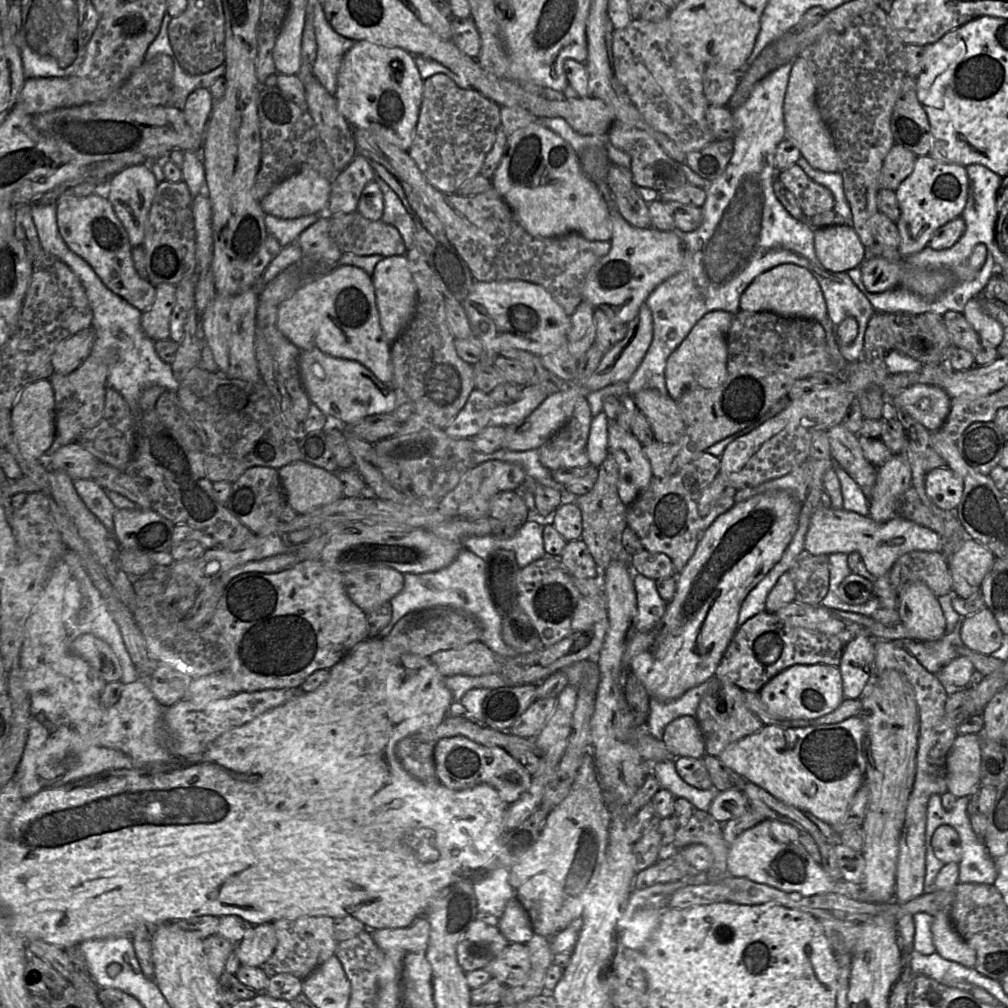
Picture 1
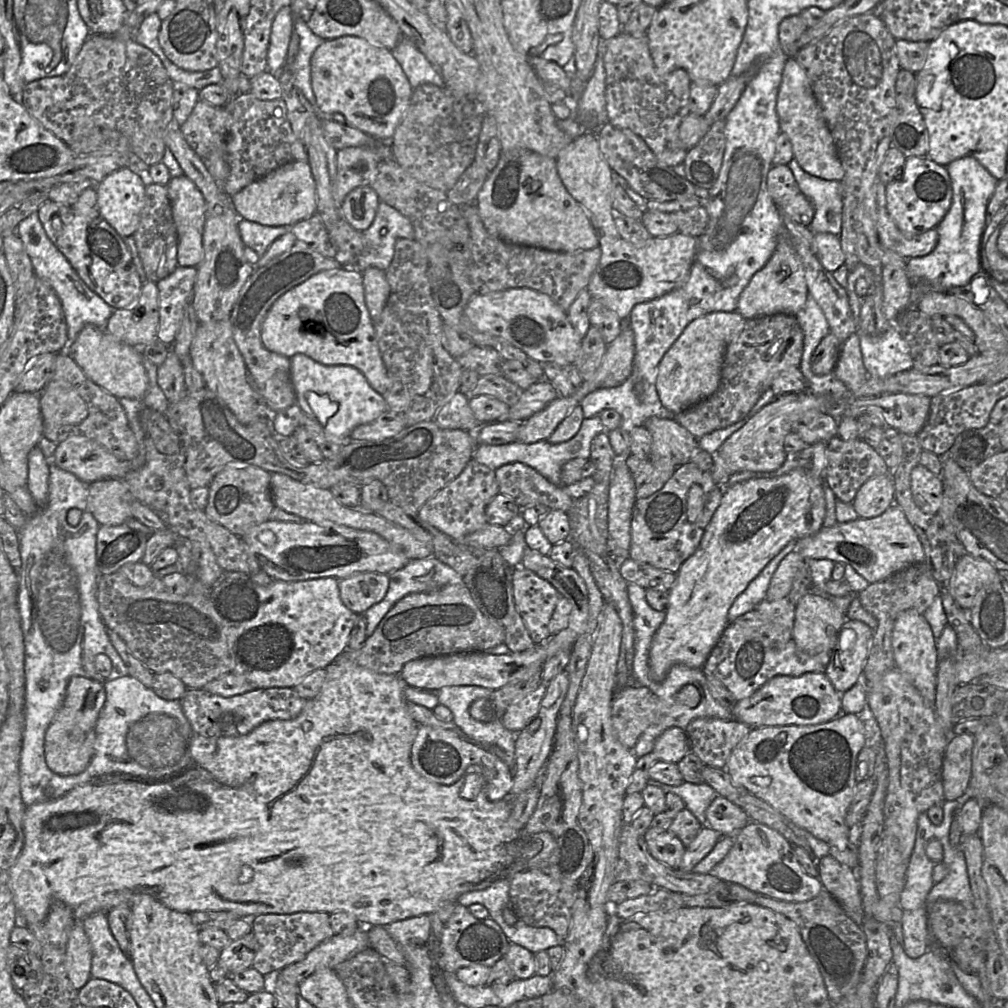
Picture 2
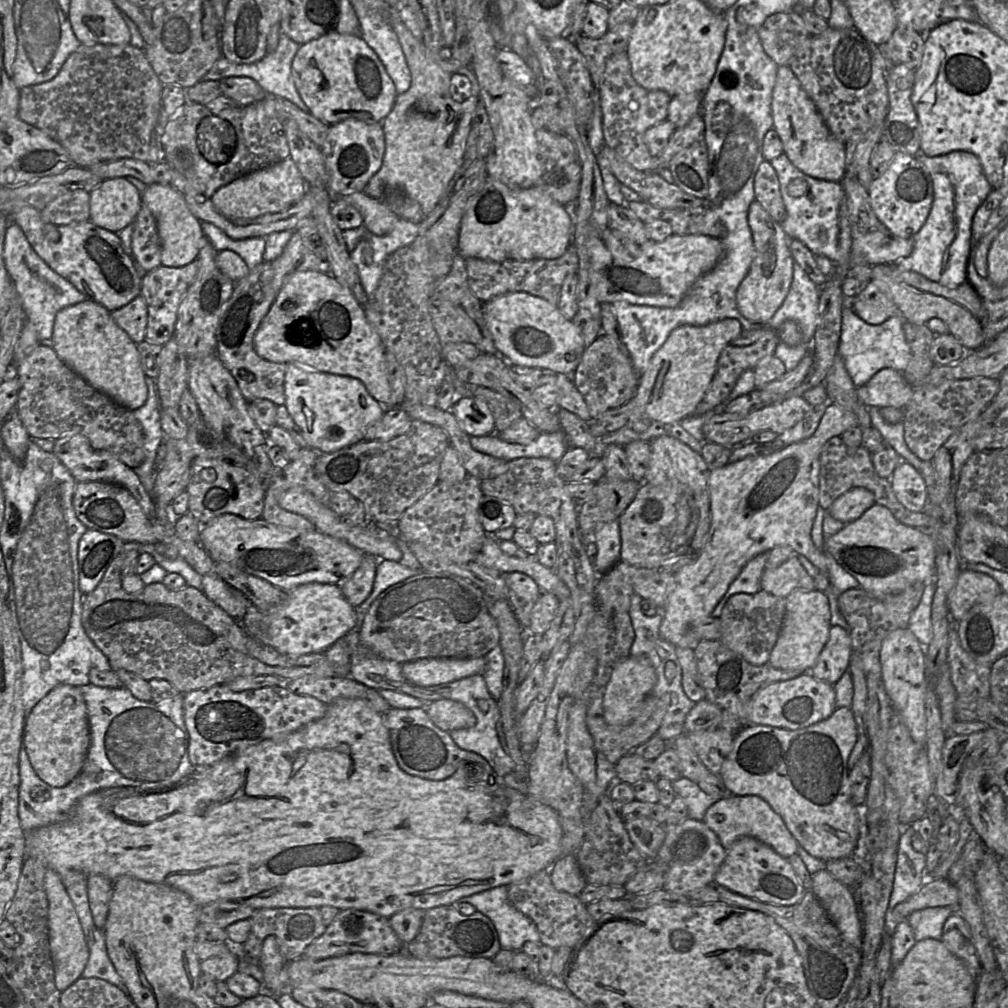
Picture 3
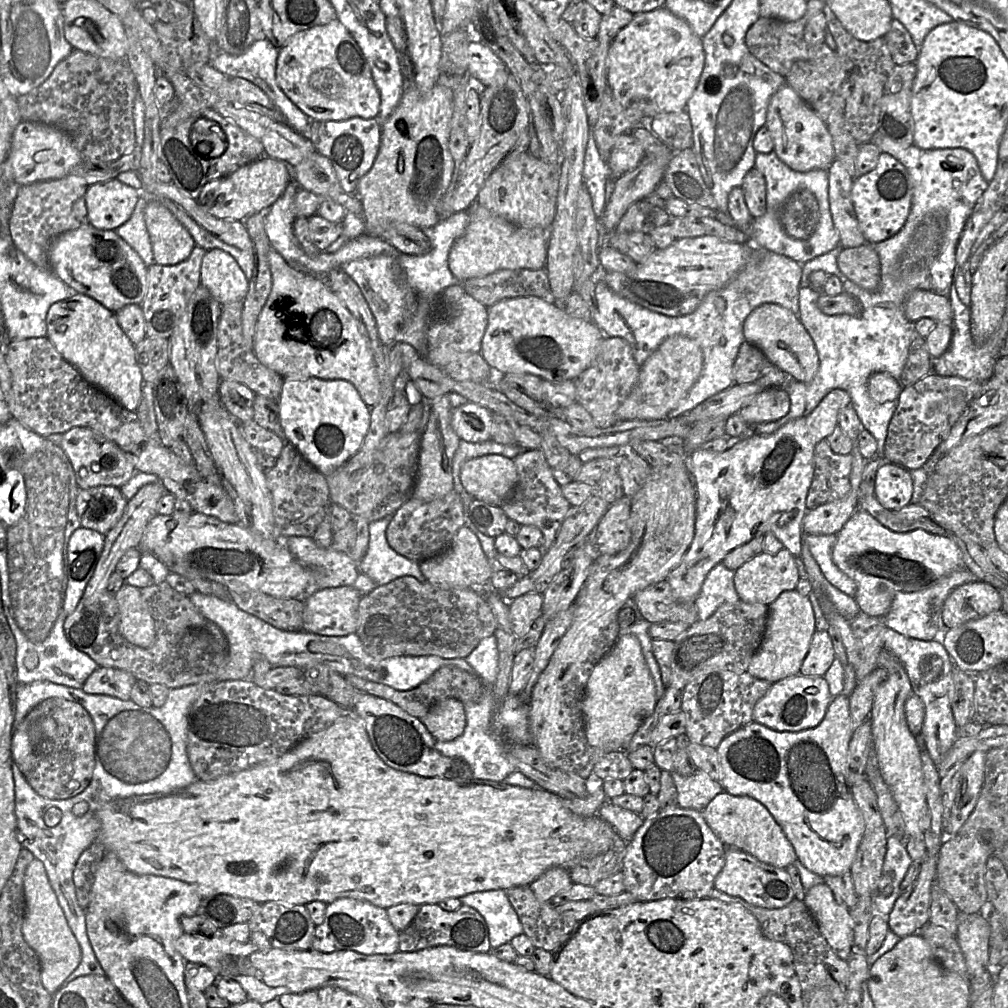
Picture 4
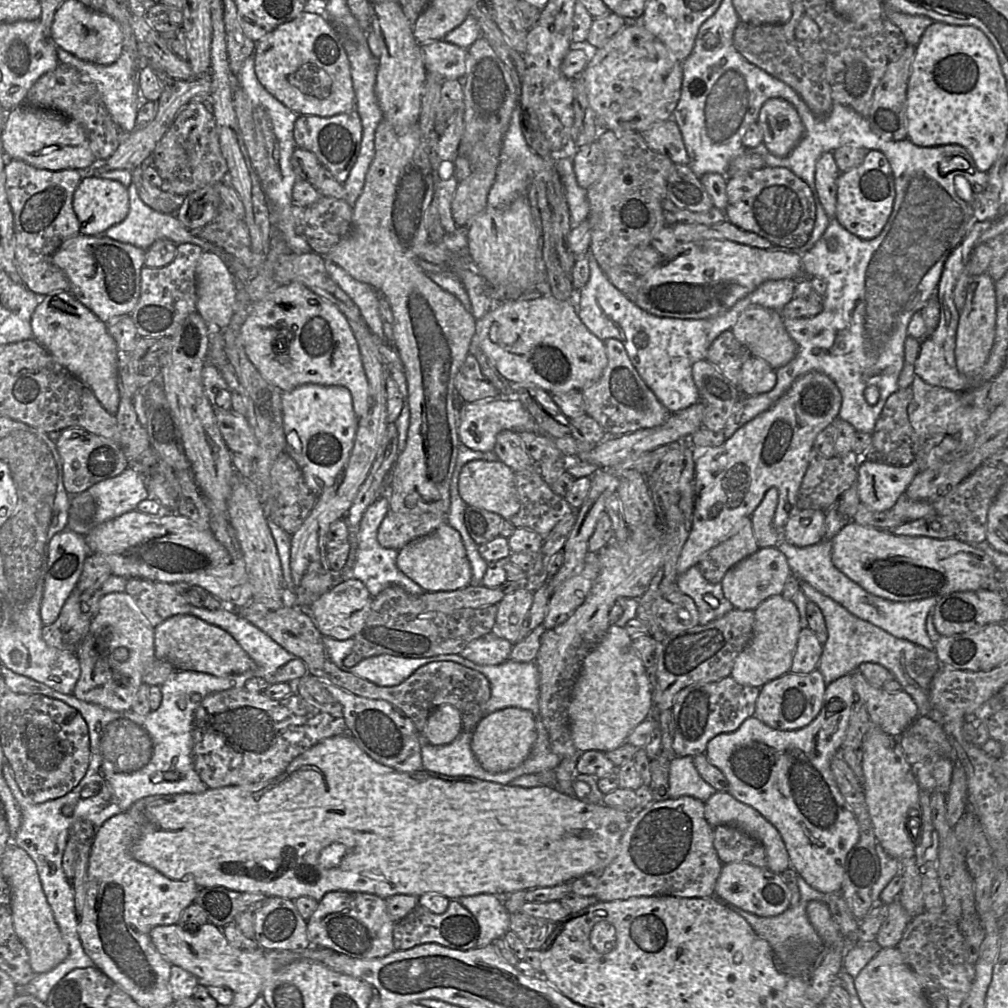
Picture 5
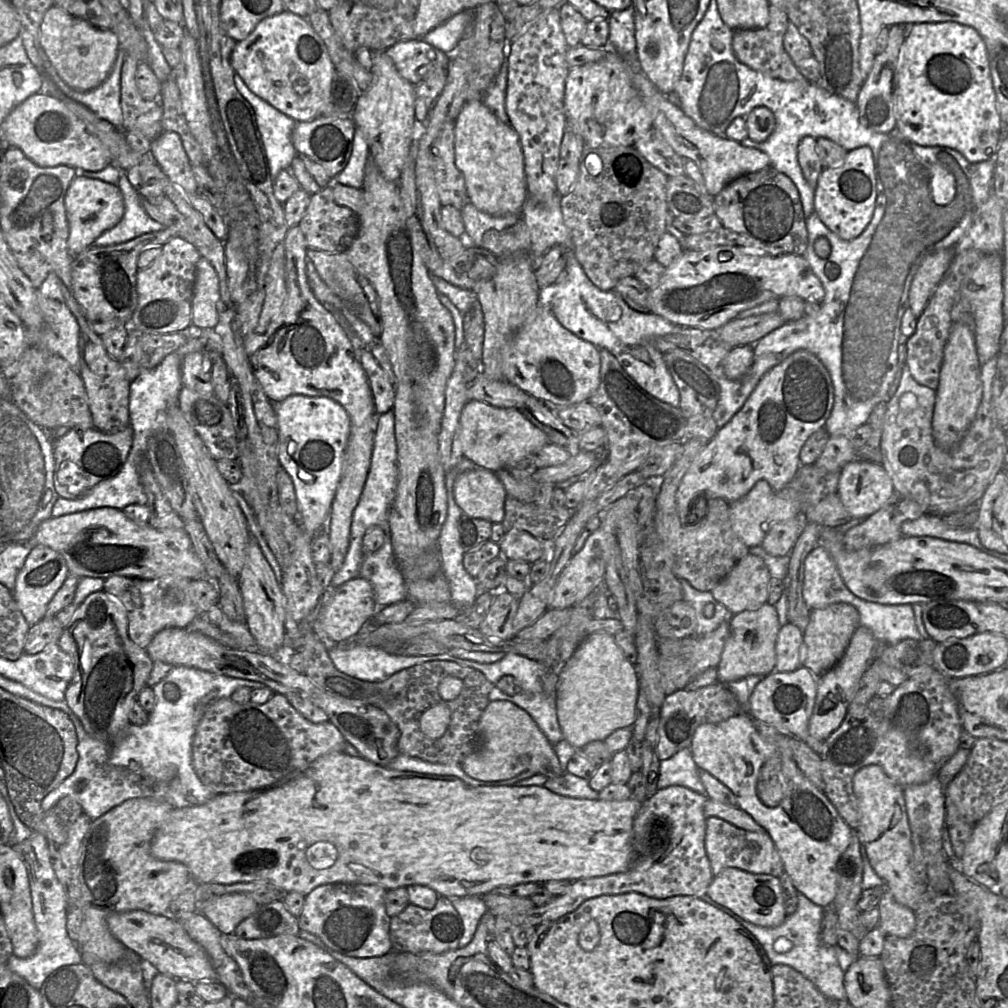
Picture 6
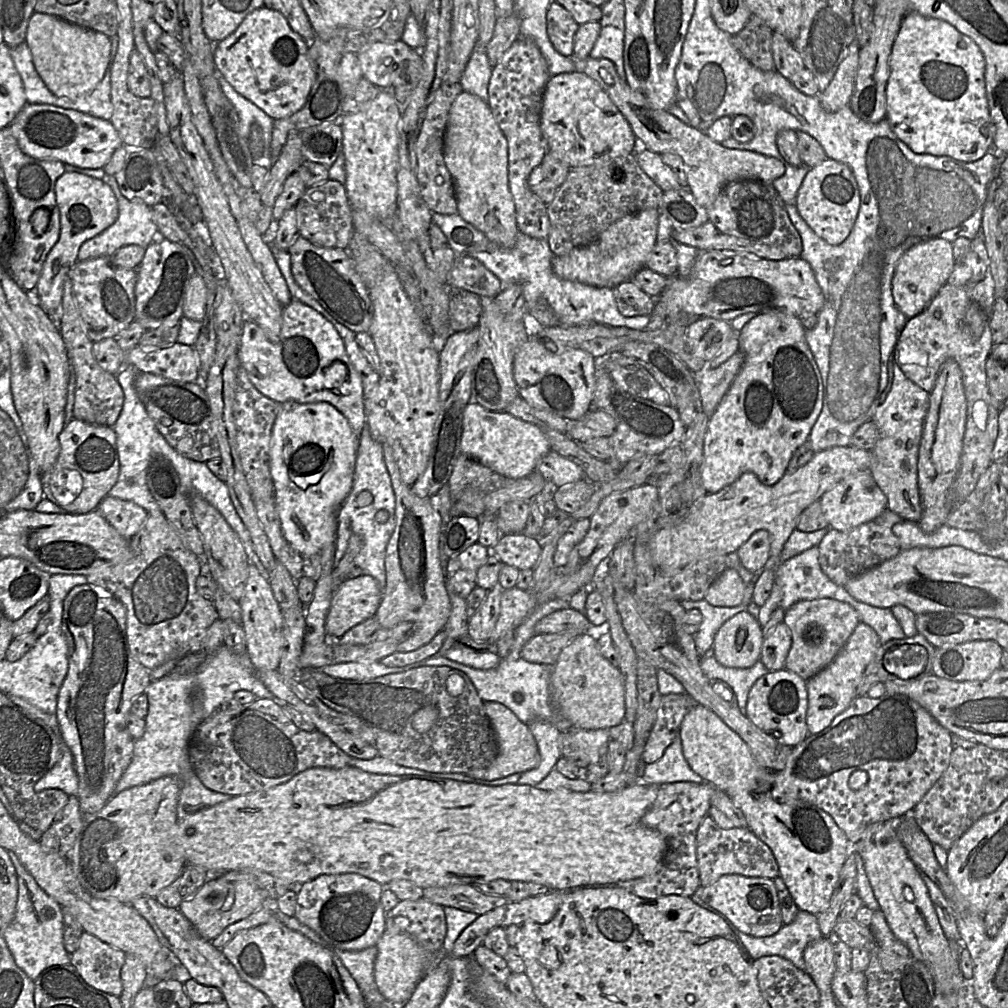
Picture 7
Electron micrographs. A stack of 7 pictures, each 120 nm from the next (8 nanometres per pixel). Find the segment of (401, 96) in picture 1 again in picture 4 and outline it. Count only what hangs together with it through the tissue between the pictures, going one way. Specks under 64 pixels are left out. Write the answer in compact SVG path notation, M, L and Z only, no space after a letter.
M337 19L300 31L279 48L276 82L284 94L310 119L341 121L351 117L375 119L380 95L371 66L361 48Z

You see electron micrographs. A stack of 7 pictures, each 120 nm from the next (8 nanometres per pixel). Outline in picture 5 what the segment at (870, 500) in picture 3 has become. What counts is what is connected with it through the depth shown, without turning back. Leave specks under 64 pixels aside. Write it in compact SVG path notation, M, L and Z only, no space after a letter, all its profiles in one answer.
M796 509L781 533L783 541L798 547L819 543L824 535L825 511L816 509Z

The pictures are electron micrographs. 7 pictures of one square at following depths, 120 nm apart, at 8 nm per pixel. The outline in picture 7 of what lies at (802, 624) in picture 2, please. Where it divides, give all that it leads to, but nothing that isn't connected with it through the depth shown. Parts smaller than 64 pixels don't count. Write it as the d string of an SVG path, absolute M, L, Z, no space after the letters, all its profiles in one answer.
M747 610L729 619L717 632L713 656L723 666L749 668L760 660L763 627Z

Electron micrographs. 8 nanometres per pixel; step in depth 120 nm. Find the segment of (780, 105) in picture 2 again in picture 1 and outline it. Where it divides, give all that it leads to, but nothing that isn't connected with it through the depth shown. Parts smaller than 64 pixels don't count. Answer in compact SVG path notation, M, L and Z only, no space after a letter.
M801 57L793 61L784 99L785 138L791 140L809 164L820 171L839 172L839 157L834 139L816 104L815 77Z

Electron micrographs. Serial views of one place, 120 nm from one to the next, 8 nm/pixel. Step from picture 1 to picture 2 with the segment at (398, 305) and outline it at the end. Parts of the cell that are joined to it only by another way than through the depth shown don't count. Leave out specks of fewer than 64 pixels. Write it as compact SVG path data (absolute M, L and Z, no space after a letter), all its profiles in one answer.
M370 267L362 272L365 304L372 318L377 321L390 294L385 270Z

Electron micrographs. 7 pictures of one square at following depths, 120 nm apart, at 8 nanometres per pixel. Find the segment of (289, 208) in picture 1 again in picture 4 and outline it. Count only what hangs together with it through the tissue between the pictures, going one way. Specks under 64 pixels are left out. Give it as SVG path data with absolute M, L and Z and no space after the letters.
M263 156L205 184L196 201L214 217L244 221L248 216L271 206L281 196L292 179L293 168L281 160Z

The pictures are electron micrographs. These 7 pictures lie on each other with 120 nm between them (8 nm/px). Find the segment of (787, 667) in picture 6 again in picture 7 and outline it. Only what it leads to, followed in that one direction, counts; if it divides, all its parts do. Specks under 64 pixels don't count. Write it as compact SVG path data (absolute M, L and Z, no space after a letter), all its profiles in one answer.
M785 623L778 624L763 642L760 661L769 671L785 669L785 662L791 645L790 628Z

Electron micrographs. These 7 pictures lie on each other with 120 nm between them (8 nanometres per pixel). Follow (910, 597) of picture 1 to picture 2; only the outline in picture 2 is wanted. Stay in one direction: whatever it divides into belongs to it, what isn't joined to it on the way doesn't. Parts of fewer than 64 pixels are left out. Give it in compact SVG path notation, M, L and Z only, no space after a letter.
M908 609L899 614L892 633L894 667L905 673L924 699L933 704L935 699L936 675L939 662L937 639L923 613Z

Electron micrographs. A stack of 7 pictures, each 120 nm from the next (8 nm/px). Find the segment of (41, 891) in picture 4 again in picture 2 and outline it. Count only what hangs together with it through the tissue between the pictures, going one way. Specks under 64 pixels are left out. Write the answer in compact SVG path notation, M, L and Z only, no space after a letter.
M76 921L66 948L66 970L72 985L82 988L91 979L92 948L83 921Z

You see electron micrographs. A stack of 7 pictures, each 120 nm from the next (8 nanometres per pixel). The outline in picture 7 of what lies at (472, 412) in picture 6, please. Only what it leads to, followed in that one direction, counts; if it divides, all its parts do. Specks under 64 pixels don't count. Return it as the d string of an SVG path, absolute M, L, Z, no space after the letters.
M476 402L466 406L463 415L462 453L479 461L493 471L513 479L531 474L550 450L546 433L537 425L526 422L505 411L487 410Z

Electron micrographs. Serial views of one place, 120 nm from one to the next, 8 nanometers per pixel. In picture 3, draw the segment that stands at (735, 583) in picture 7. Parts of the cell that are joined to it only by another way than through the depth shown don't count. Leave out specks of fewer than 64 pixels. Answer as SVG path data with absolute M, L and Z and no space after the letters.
M796 554L777 568L766 568L760 584L762 591L781 598L786 598L796 589L816 590L814 578L804 569Z

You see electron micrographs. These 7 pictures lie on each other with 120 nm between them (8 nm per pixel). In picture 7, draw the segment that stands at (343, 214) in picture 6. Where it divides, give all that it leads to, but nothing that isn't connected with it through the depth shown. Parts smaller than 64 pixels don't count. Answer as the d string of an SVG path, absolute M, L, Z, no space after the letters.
M333 179L307 188L296 205L300 235L312 244L346 250L354 231L352 211L345 186Z

